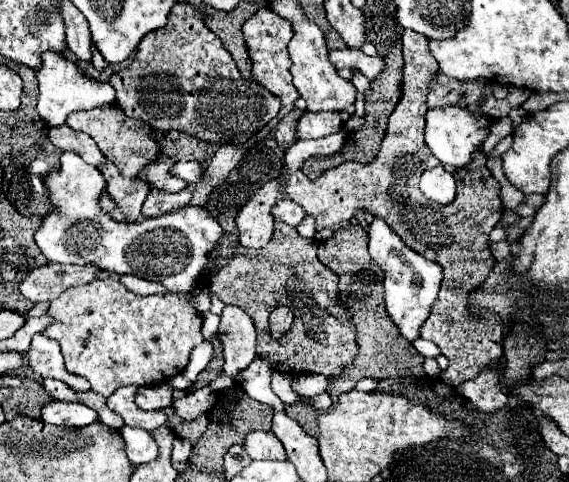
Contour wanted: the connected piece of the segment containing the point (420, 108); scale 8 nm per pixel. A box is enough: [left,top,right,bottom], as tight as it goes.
[286,30,504,386]

